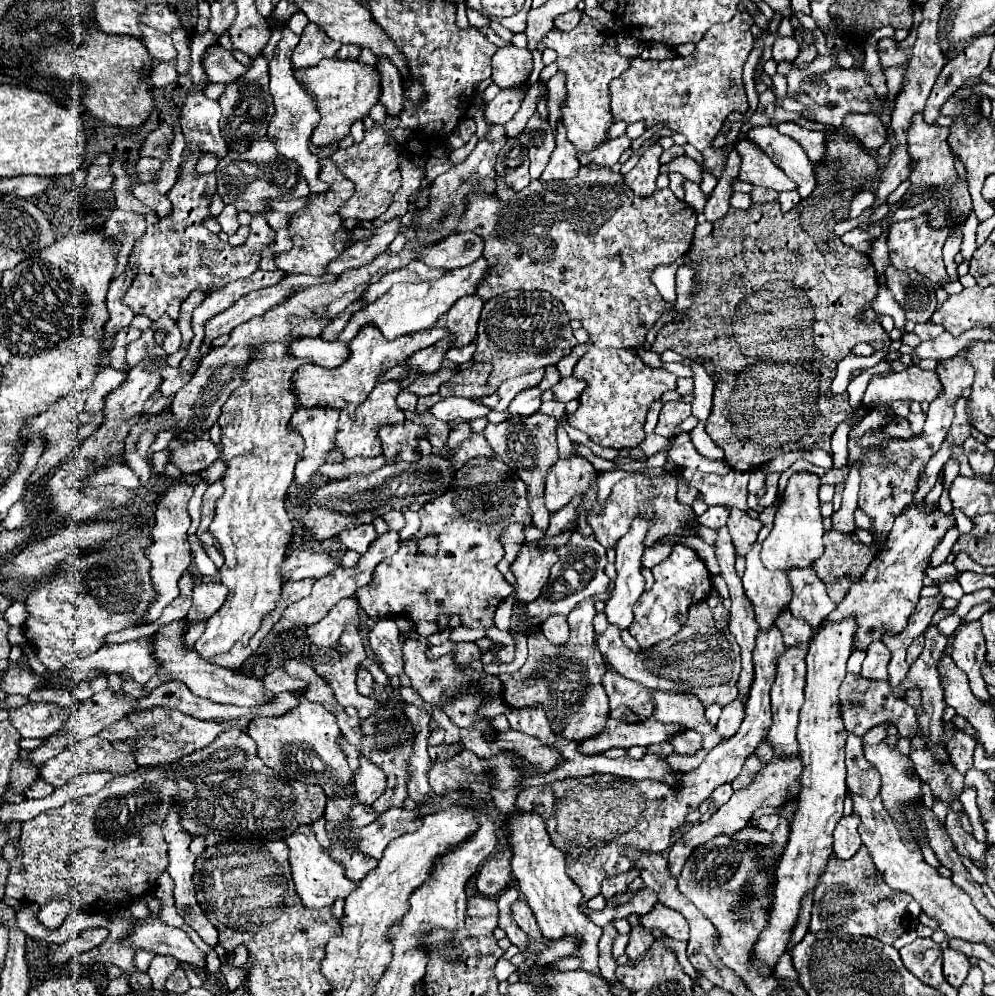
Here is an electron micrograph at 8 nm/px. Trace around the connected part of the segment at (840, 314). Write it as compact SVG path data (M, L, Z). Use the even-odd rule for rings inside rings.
M827 126L825 132L825 146L827 146L827 158L823 158L823 162L815 164L815 176L817 176L817 186L811 192L809 198L801 200L799 204L795 204L789 212L783 212L779 206L779 200L773 202L765 202L765 204L751 204L751 208L747 210L737 210L737 208L729 208L727 216L719 222L713 224L713 232L701 240L693 240L691 250L689 250L689 258L691 262L699 264L699 274L695 274L699 286L697 286L697 296L691 304L691 308L687 310L689 318L687 322L683 322L683 326L687 326L687 338L695 338L689 346L685 346L681 350L681 354L685 354L691 360L699 360L699 362L711 362L711 366L715 366L715 374L713 374L713 382L715 382L715 394L713 394L713 410L711 416L707 420L707 432L713 438L713 442L723 448L725 452L725 462L737 470L737 472L753 472L759 466L763 466L765 462L787 454L787 452L795 452L795 450L813 450L813 448L823 448L831 454L829 448L829 440L831 434L835 432L835 428L839 426L839 422L849 420L849 422L857 422L857 418L853 418L853 408L849 406L847 394L837 394L833 396L829 386L831 380L835 376L837 364L839 360L843 360L851 348L859 342L867 342L871 344L875 350L883 350L885 346L891 344L889 334L883 330L883 326L879 324L879 320L873 322L865 322L861 320L861 310L869 308L871 302L875 300L877 292L879 292L879 284L877 284L877 270L871 264L867 254L861 254L849 246L845 246L841 242L839 236L835 236L835 224L843 222L849 218L849 206L853 196L861 190L861 186L869 180L873 180L877 176L877 160L865 152L861 148L861 142L855 138L849 138L843 130L831 128Z

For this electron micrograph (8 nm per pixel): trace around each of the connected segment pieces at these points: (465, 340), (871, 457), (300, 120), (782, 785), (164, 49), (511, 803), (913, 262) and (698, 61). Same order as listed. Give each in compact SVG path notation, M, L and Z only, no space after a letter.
M475 294L463 296L459 302L455 302L455 306L451 306L447 314L443 314L443 318L439 318L437 326L449 330L449 336L455 338L455 348L463 348L477 338L477 322L483 302L485 300L479 300Z
M961 356L939 362L937 374L939 374L939 380L943 386L943 394L939 394L939 398L935 398L935 402L931 402L929 412L927 412L927 422L925 422L925 428L921 434L913 434L911 438L891 438L881 428L871 430L871 432L863 434L859 440L853 440L853 438L849 440L849 460L843 468L824 469L806 460L798 460L781 474L778 481L779 487L784 489L793 473L805 470L819 474L823 484L841 484L847 480L851 466L857 464L859 474L861 474L859 510L863 510L871 518L871 522L873 522L871 532L873 534L887 536L891 532L895 518L913 500L927 462L941 448L941 444L943 444L943 440L951 428L951 422L955 416L955 408L953 408L955 398L959 398L963 394L963 390L973 384L973 368L967 366L967 362Z
M285 26L281 30L283 38L279 40L273 58L269 60L269 76L271 76L271 94L275 100L275 114L269 120L269 128L267 128L267 136L277 140L277 150L295 160L301 166L301 174L307 180L311 192L325 192L327 184L321 182L317 178L319 174L319 158L311 154L309 150L309 138L313 128L319 124L319 114L317 114L317 106L313 102L313 98L299 86L299 82L293 78L293 68L291 68L291 54L295 50L295 46L299 44L299 36L295 32L289 30L289 26Z
M773 756L769 760L769 764L757 774L757 778L755 778L755 782L751 784L749 790L733 794L731 800L727 804L723 804L707 822L695 824L687 834L681 836L679 842L675 842L669 848L667 866L669 866L671 876L679 876L679 872L681 872L685 860L687 860L687 854L691 854L699 844L705 844L711 838L721 836L721 834L725 834L725 836L737 834L749 822L751 812L755 812L759 808L779 808L783 804L783 794L787 794L787 790L791 790L791 798L795 798L795 790L799 790L799 774L803 774L803 760L801 758L797 758L797 756L795 758L775 758Z
M143 24L141 42L145 44L145 48L149 50L149 54L155 60L175 60L175 56L177 56L175 48L173 48L173 42L171 42L171 36L163 34L163 32L157 32L155 28L149 28L145 24Z
M489 770L489 778L491 778L491 800L493 806L503 814L503 824L509 828L509 846L513 850L513 858L511 858L511 868L513 868L513 876L519 884L521 894L525 896L529 908L535 914L535 920L543 932L545 938L549 940L557 940L561 936L567 934L581 934L583 936L583 944L575 950L575 956L583 958L583 966L581 970L587 970L591 974L599 974L597 968L597 942L601 938L601 928L595 926L587 914L583 912L585 904L583 904L583 896L581 890L575 886L575 882L567 876L565 872L565 856L559 848L555 848L551 844L551 838L545 830L545 820L535 812L521 812L515 806L515 800L519 796L519 788L511 786L507 790L499 790L497 788L497 776L493 770Z
M929 216L891 224L889 236L887 236L887 248L889 248L889 256L891 256L893 266L897 270L905 270L905 268L919 270L919 274L923 274L925 278L931 280L935 292L939 294L939 288L941 288L939 282L949 280L949 274L945 272L945 264L943 264L943 258L941 258L941 248L943 248L943 242L947 240L947 236L949 236L949 228L947 226L933 228Z
M737 10L731 22L711 26L691 56L675 56L673 60L633 58L631 66L611 82L613 122L623 120L633 124L641 120L647 128L653 128L657 122L667 122L671 130L685 134L687 142L703 154L705 168L719 178L727 152L711 144L729 112L747 112L749 108L741 70L755 42L749 30L751 24L751 14Z

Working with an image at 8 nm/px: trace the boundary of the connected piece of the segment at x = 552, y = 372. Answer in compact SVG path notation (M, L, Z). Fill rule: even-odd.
M549 366L549 368L545 368L545 376L543 376L543 380L539 382L539 388L541 388L541 390L549 390L549 388L553 388L555 384L559 384L559 380L561 380L561 376L559 376L557 366Z

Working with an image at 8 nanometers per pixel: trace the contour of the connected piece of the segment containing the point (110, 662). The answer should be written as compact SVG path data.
M125 642L125 644L103 644L95 654L83 658L81 662L69 664L65 676L75 682L83 682L95 676L95 672L129 672L135 682L145 684L157 670L157 660L151 656L149 642Z

